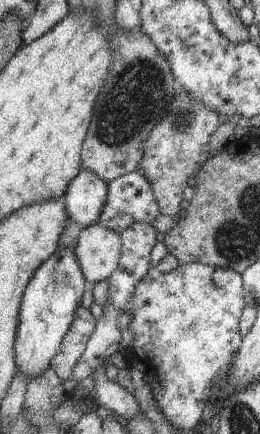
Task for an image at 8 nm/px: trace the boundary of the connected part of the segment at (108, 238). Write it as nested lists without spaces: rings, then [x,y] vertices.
[[[93,224],[81,228],[73,252],[87,281],[108,280],[117,269],[122,250],[120,235]]]

